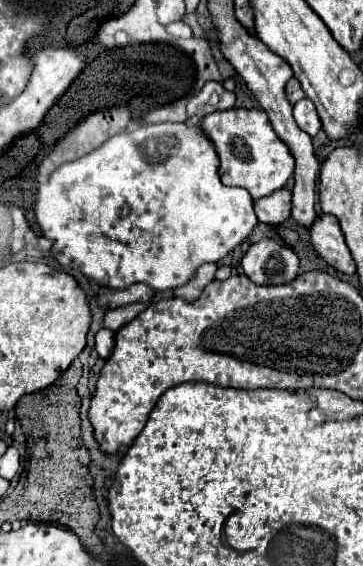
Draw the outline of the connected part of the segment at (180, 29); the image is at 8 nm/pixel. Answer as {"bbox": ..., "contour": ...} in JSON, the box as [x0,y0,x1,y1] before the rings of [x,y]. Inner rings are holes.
{"bbox":[166,22,192,40],"contour":[[[174,22],[174,24],[168,24],[166,30],[168,30],[172,36],[176,36],[176,38],[184,38],[184,40],[192,38],[192,30],[190,30],[190,26],[188,26],[186,22]]]}

